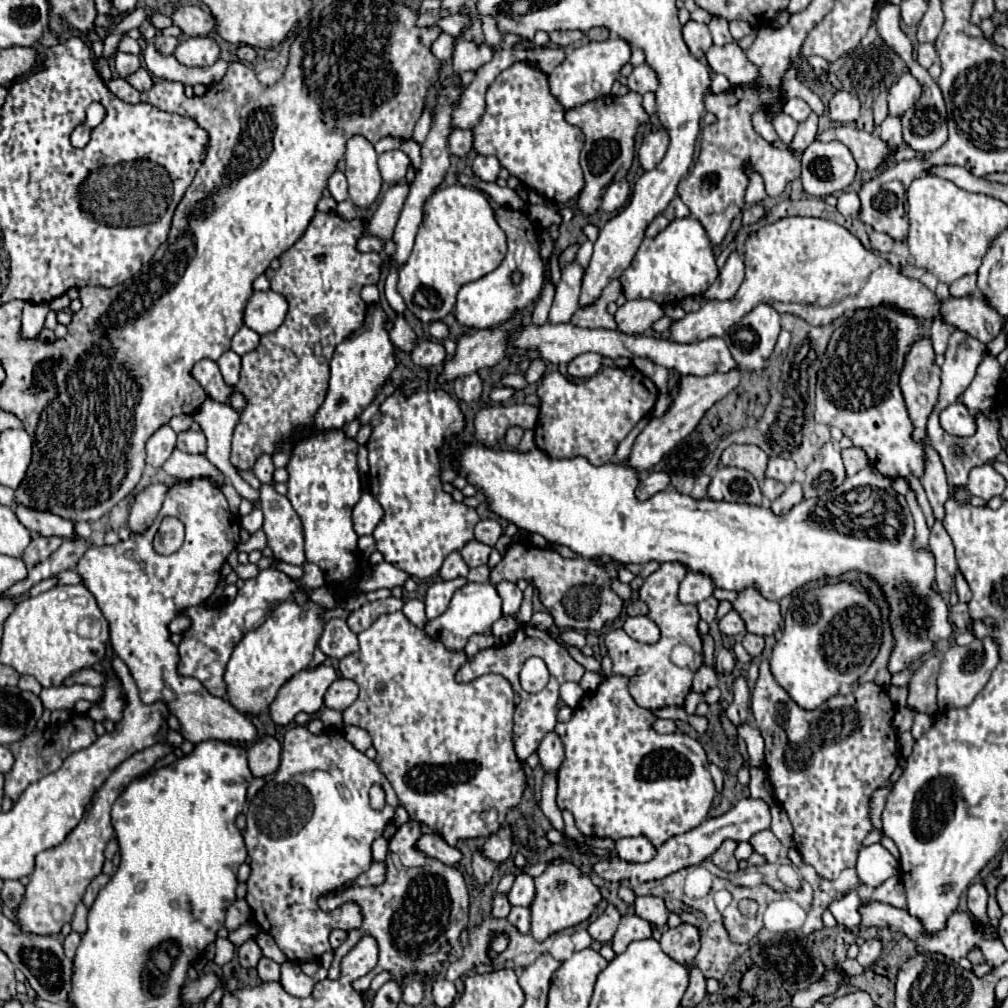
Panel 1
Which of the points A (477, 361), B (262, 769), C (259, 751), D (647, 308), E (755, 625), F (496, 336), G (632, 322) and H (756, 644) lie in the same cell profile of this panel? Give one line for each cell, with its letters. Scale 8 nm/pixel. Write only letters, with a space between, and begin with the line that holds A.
A F
B C
D G
E
H

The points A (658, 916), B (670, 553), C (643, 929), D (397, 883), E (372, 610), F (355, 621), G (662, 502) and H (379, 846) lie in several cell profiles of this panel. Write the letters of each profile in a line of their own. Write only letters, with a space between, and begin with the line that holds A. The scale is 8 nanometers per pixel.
A
B G
C
D
E F
H

